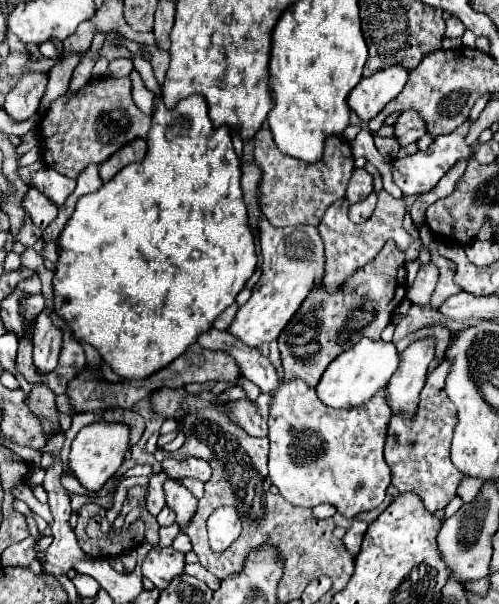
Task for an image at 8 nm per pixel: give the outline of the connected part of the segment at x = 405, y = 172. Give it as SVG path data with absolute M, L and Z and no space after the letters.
M466 123L466 125L458 127L454 133L450 133L450 135L438 135L438 139L426 151L418 151L416 155L408 155L408 157L396 159L392 163L394 183L400 187L404 196L411 196L414 193L428 193L456 161L460 161L460 159L470 155L470 147L464 143L468 127L470 125Z

